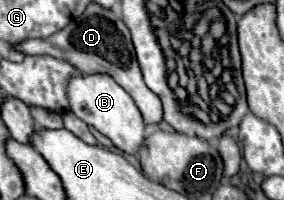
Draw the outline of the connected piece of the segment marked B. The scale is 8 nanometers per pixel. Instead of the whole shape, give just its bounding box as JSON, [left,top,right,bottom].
[68,74,146,154]

